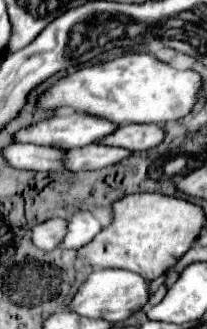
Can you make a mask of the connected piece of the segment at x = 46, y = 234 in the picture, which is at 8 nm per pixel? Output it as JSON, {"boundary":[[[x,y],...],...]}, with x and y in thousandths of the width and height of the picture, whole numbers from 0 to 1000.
{"boundary":[[[246,663],[246,669],[159,693],[150,729],[169,736],[179,754],[266,760],[295,748],[295,723],[314,723],[314,687],[324,687],[324,669]]]}

